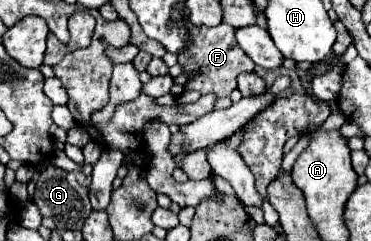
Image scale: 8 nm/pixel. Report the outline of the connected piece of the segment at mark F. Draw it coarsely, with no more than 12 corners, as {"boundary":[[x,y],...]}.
{"boundary":[[193,27],[179,55],[201,71],[185,89],[231,95],[255,63],[237,47],[233,27]]}

